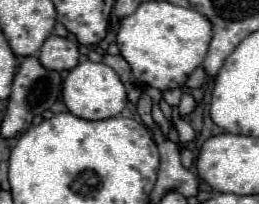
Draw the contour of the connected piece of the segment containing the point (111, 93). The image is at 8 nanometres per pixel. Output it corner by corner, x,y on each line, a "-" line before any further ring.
82,61
74,69
68,71
68,77
64,79
62,85
62,99
64,105
68,107
70,113
82,119
108,119
118,115
124,105
128,103
126,99
126,89
114,69
110,69
104,63
92,63
92,61

